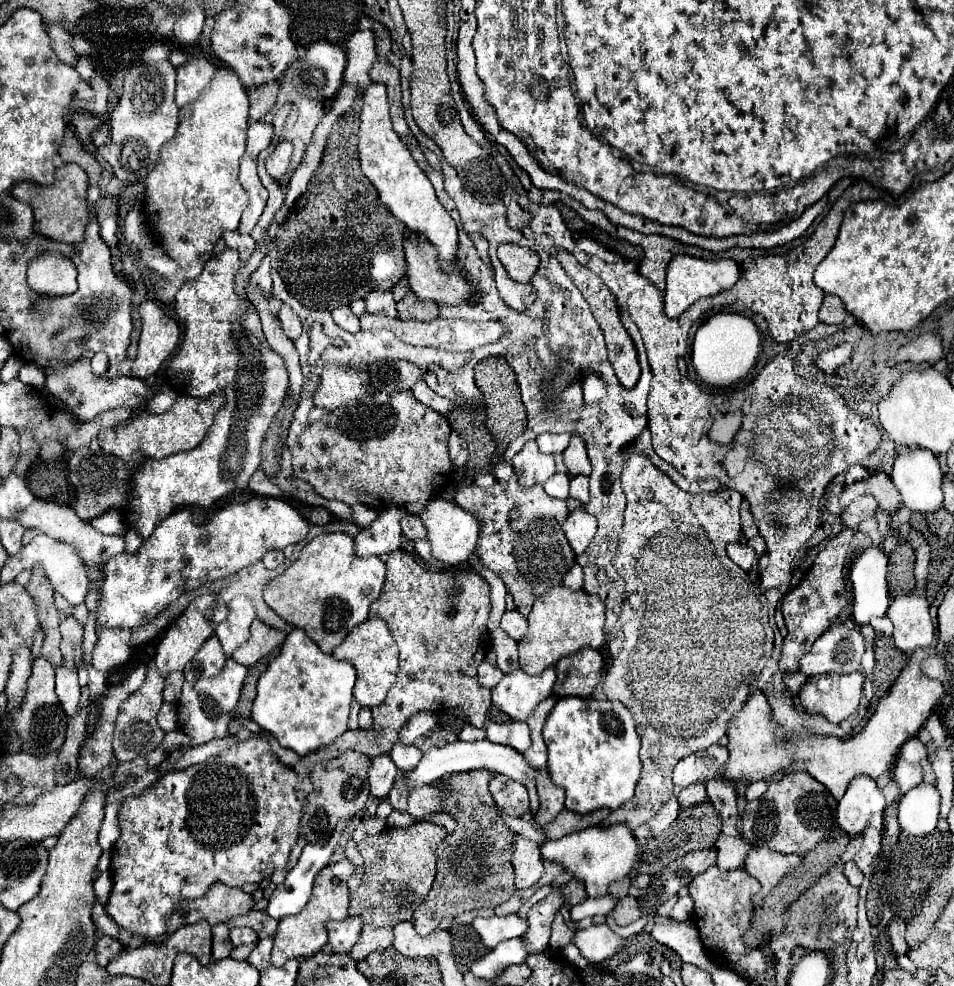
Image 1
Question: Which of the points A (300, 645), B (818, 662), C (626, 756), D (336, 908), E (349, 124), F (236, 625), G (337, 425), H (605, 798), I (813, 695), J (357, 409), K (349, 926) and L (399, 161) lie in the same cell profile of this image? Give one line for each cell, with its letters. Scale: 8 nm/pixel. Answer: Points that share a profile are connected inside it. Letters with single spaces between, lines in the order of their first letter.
A
B
C H
D
E
F
G J
I
K
L

